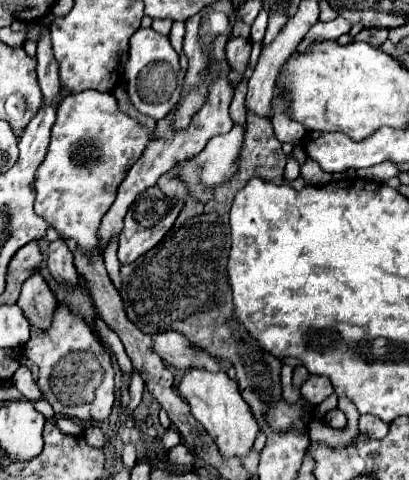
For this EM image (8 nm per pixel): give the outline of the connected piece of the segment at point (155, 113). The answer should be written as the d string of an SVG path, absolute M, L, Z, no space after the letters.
M138 28L130 38L130 60L124 70L128 80L128 96L140 114L160 120L176 104L183 88L185 71L178 66L178 54L170 46L168 36L154 32L152 28Z

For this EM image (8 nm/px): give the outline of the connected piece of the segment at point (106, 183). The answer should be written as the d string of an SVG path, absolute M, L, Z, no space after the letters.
M84 90L80 94L70 94L58 106L46 158L36 170L34 212L38 216L42 216L62 238L76 240L78 246L90 256L98 248L96 236L98 236L100 220L112 206L118 184L122 182L126 170L144 152L144 148L148 146L152 136L154 136L152 130L140 126L138 120L120 112L118 102L112 94L98 92L98 90Z

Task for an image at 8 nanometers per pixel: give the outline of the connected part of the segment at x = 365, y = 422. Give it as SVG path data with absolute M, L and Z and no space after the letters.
M360 416L360 432L368 438L382 438L388 432L388 424L380 422L376 416Z

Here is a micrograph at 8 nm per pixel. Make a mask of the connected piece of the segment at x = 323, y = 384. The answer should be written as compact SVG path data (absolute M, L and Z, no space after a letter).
M310 376L310 378L304 382L304 386L300 388L300 392L302 392L302 396L304 396L310 404L318 406L322 400L326 400L326 398L334 392L334 388L332 388L332 384L330 384L328 378L324 378L324 376Z

